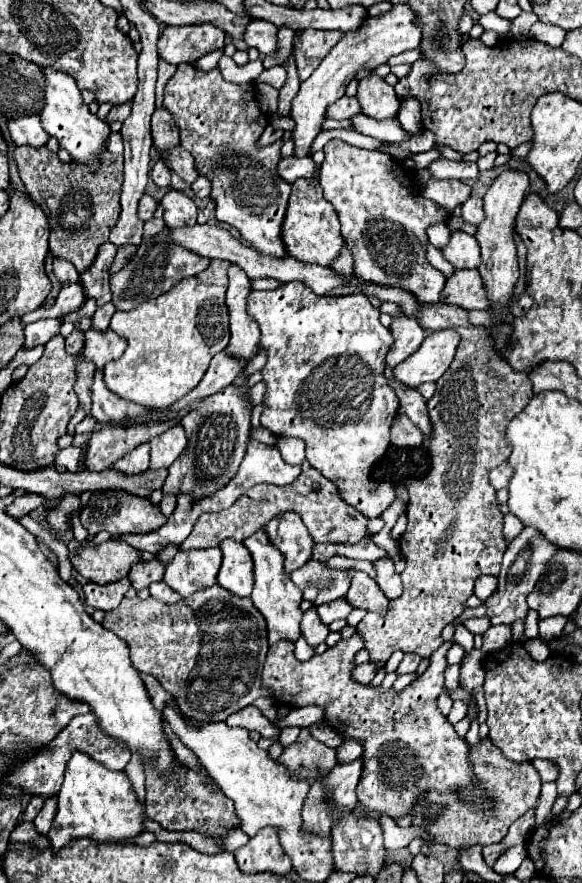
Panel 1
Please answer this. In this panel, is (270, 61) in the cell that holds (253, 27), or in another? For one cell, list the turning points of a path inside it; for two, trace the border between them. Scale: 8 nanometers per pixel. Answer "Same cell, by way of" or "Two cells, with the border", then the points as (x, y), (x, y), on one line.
Two cells, with the border (263, 57), (275, 55), (275, 53), (277, 53), (277, 50), (279, 49), (279, 27)

